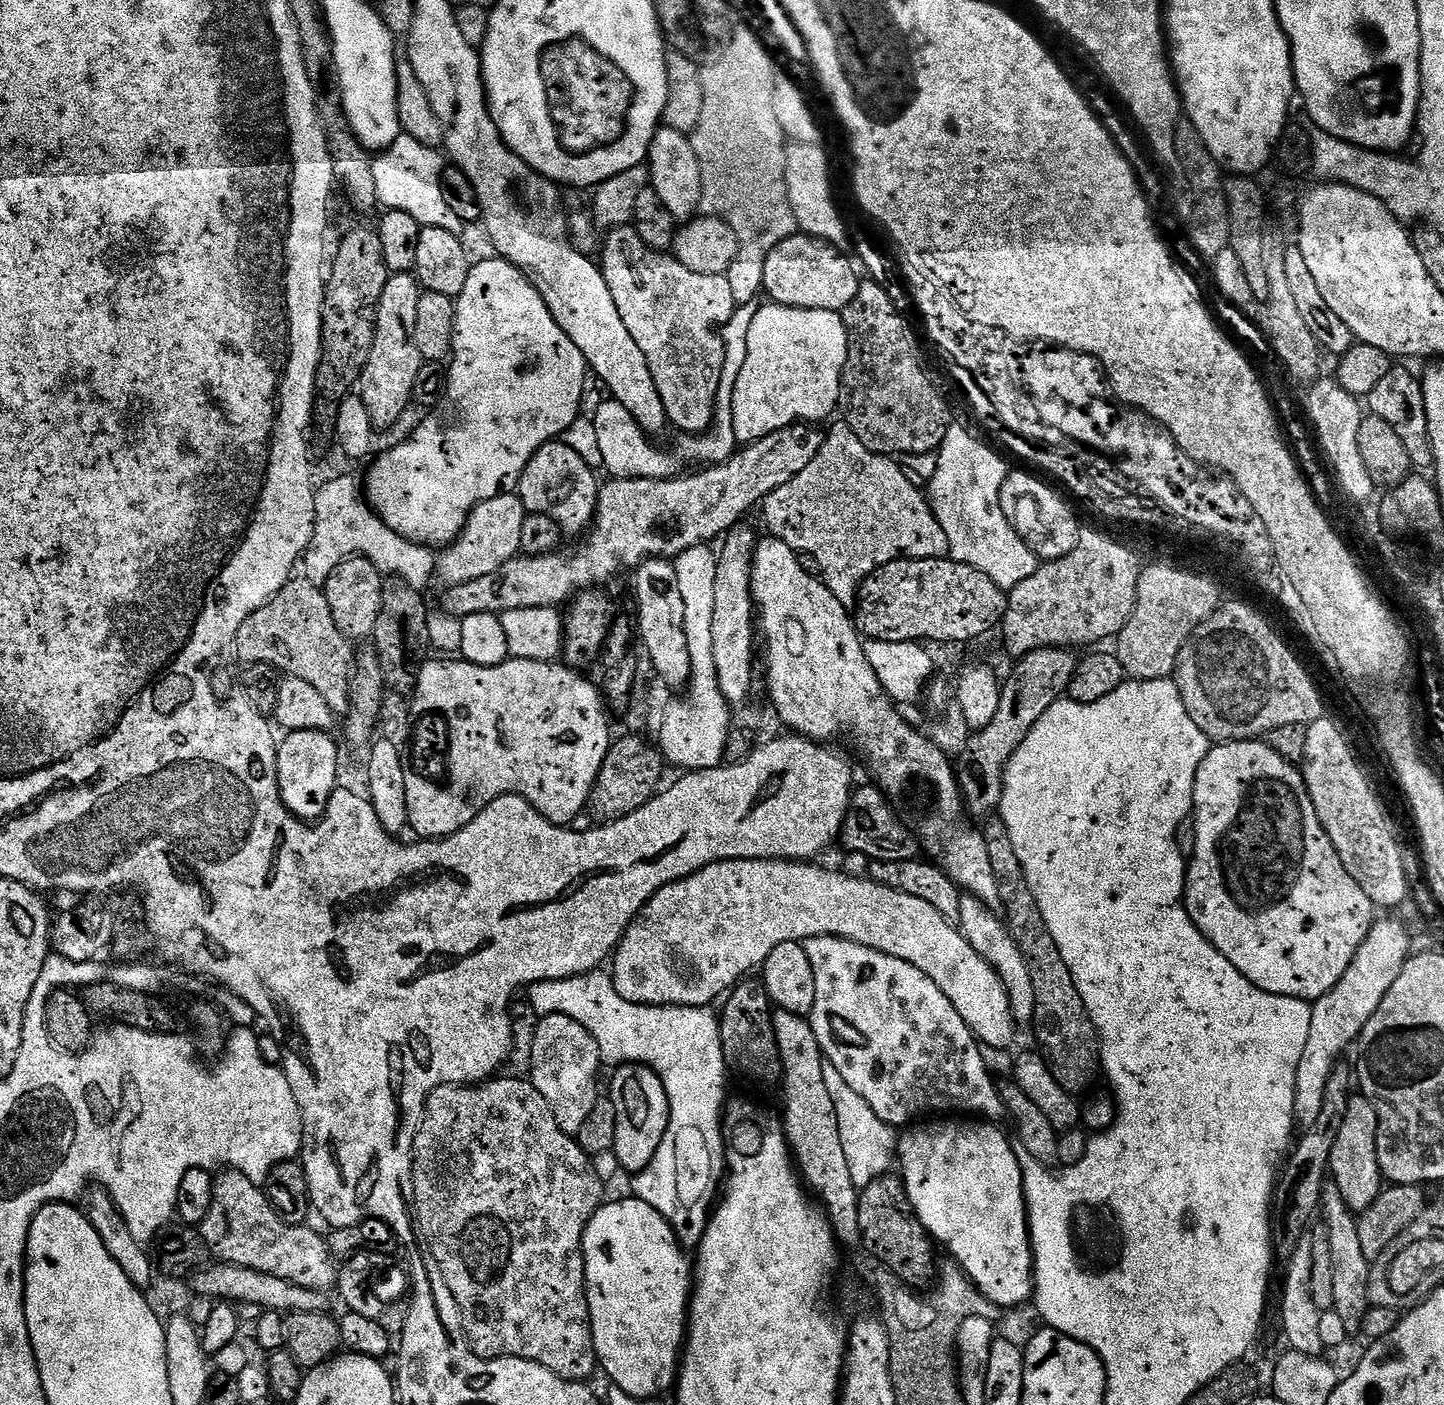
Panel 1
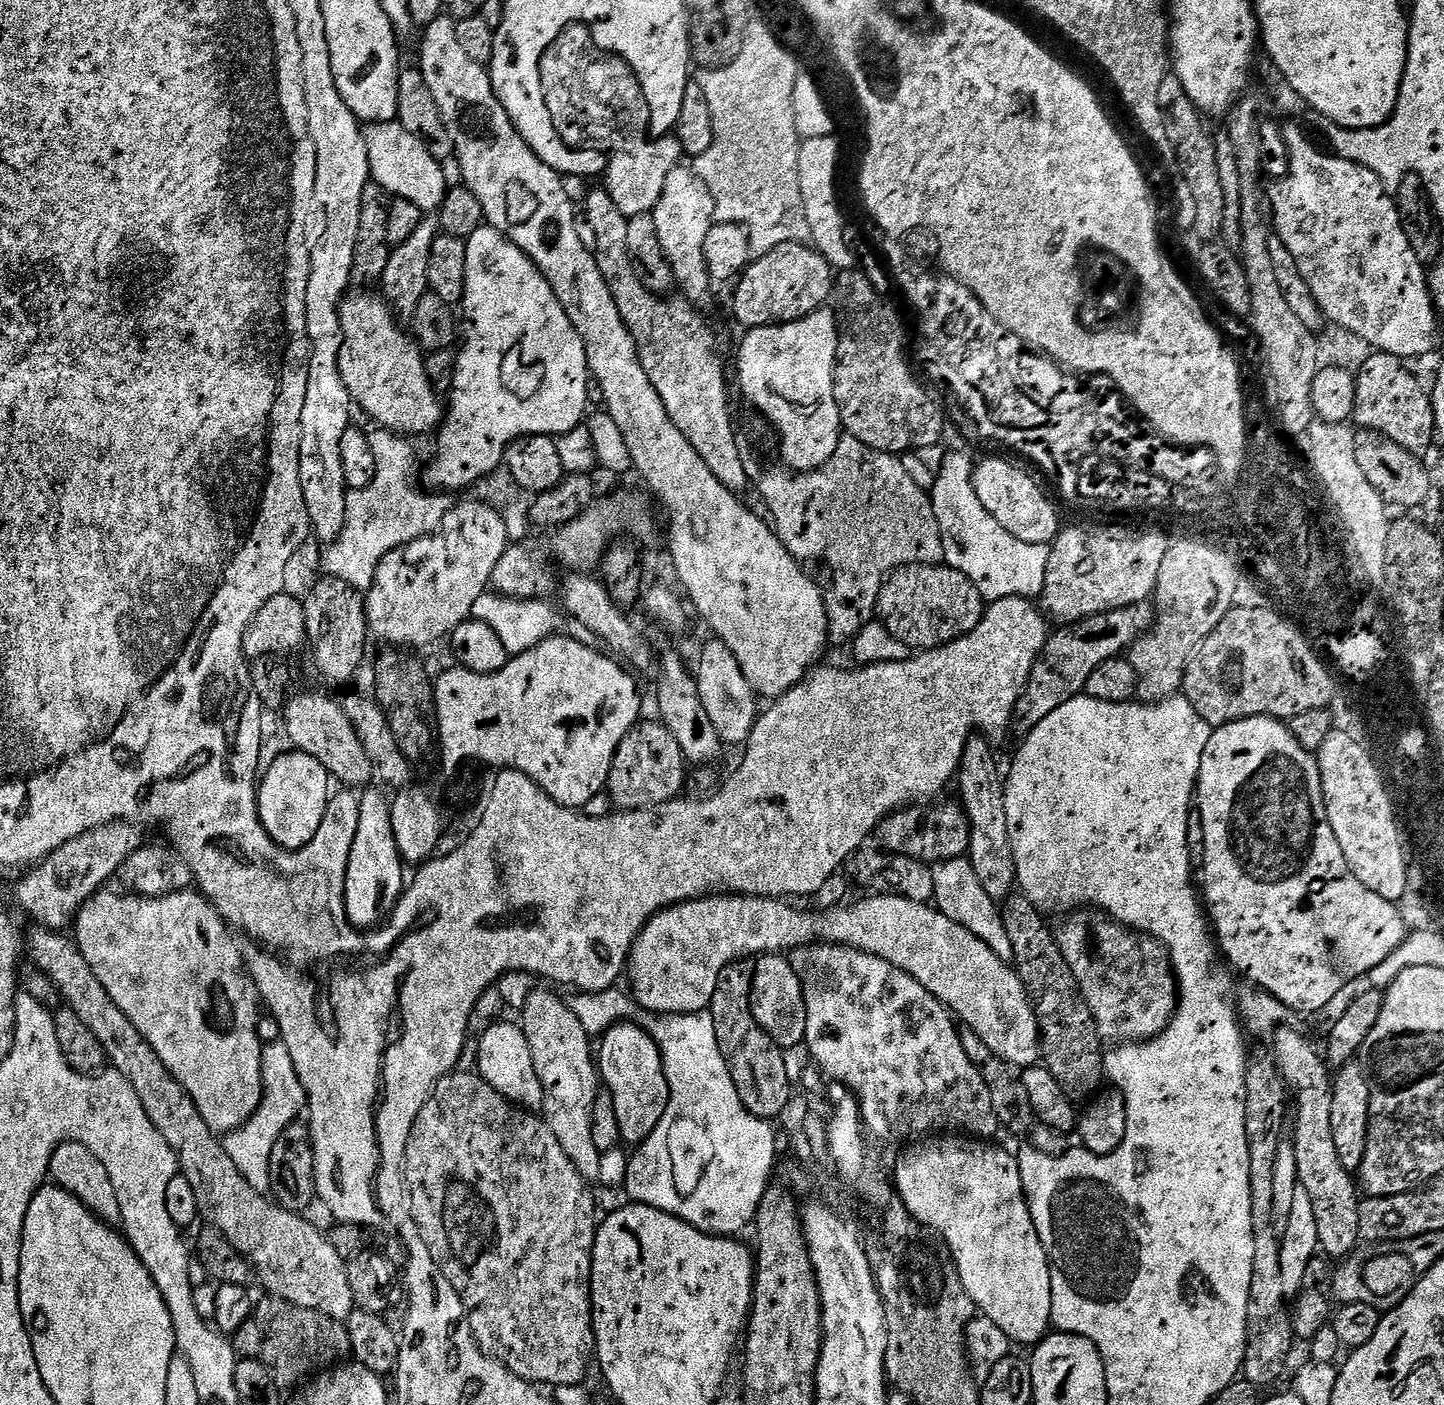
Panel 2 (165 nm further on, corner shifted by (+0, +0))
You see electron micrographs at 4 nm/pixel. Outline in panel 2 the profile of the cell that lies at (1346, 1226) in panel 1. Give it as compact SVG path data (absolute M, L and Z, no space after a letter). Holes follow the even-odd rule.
M1281 1027L1275 1033L1274 1063L1294 1105L1294 1115L1290 1120L1290 1142L1294 1146L1294 1158L1298 1158L1300 1187L1306 1190L1306 1194L1310 1194L1310 1202L1314 1205L1314 1219L1320 1239L1319 1251L1329 1261L1340 1262L1357 1251L1356 1244L1360 1240L1358 1210L1362 1196L1353 1173L1342 1166L1334 1146L1334 1129L1330 1127L1333 1077L1329 1065L1321 1053L1320 1056L1316 1053L1315 1046L1304 1040L1302 1033L1288 1027Z

